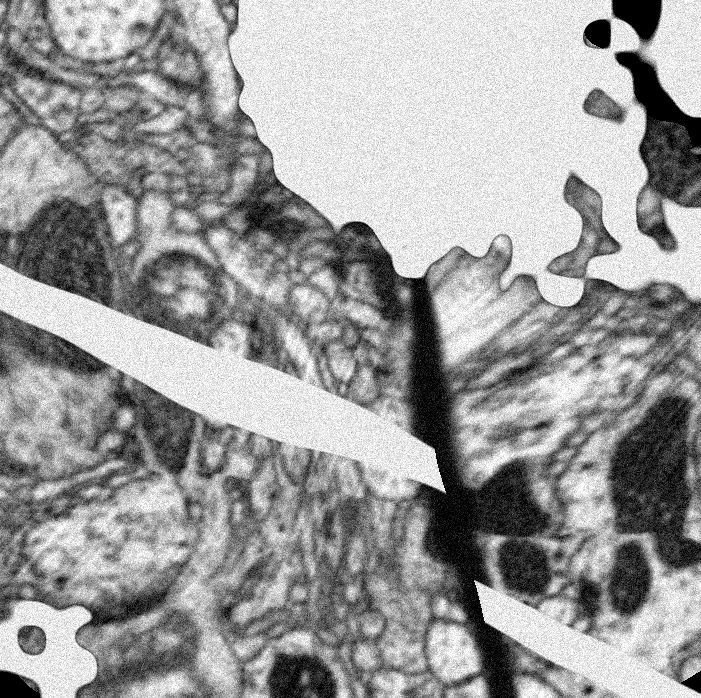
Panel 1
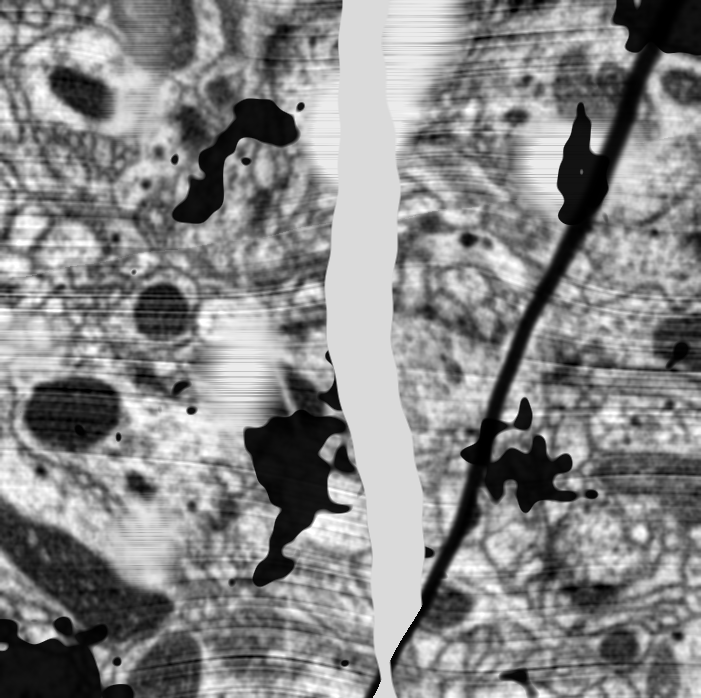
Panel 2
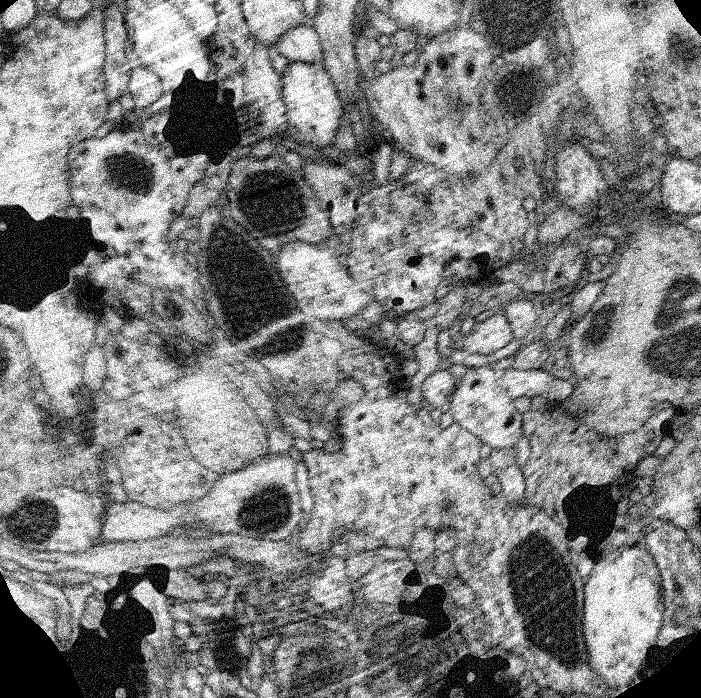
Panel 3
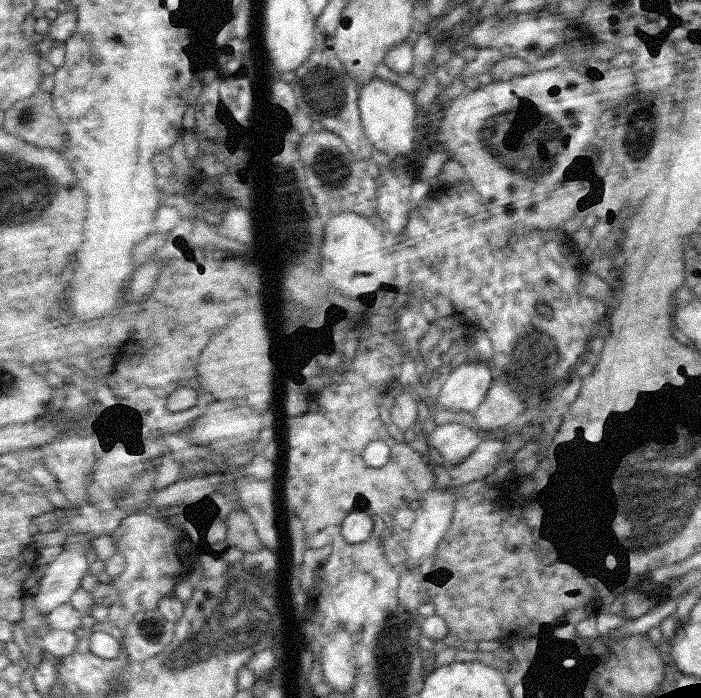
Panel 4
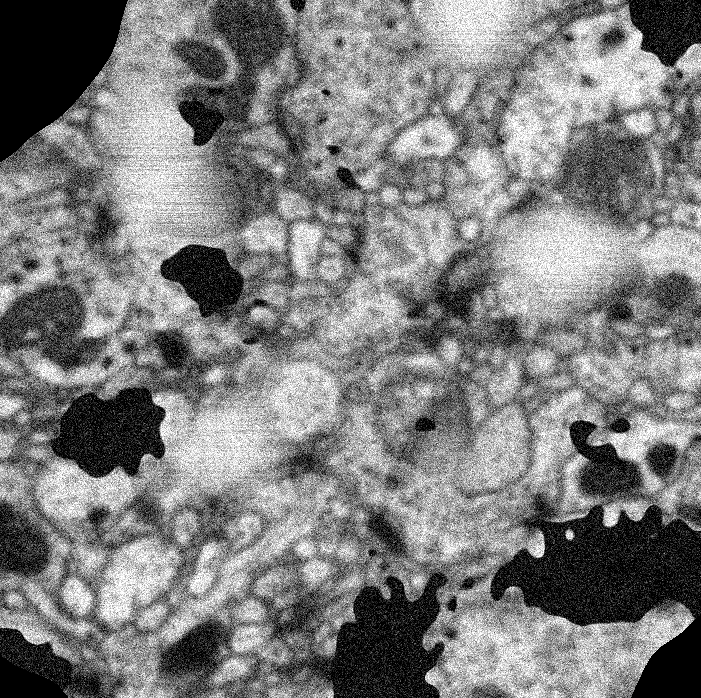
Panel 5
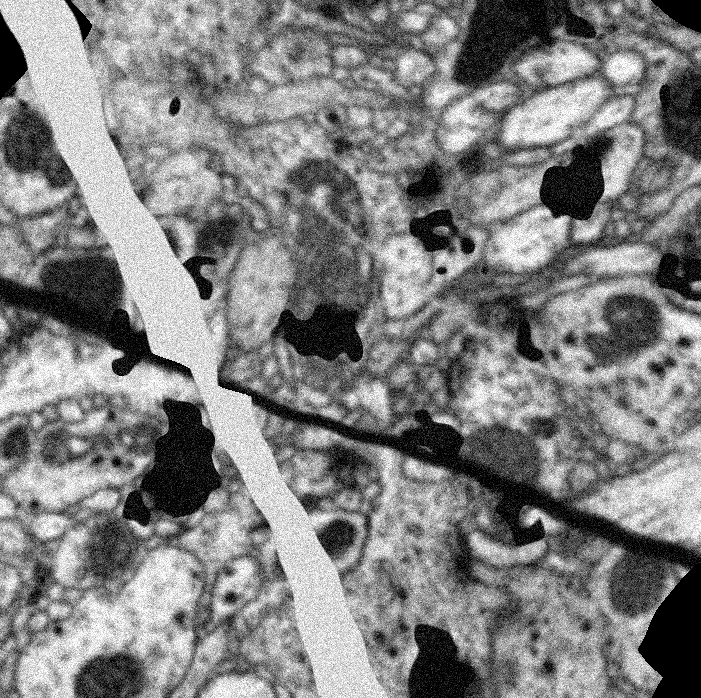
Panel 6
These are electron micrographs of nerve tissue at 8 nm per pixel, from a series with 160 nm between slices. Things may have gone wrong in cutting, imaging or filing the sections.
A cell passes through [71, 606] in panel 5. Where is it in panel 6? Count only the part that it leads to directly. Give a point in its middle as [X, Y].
[626, 67]

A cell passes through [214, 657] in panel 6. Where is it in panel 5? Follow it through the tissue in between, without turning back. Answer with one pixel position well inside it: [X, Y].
[460, 93]

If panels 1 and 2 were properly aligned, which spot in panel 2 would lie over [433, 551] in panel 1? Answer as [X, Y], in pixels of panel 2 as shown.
[156, 285]

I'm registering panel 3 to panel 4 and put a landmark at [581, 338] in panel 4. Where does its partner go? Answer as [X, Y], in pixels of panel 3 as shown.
[587, 256]

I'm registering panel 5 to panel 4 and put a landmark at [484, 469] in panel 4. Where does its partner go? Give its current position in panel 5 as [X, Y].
[315, 165]

